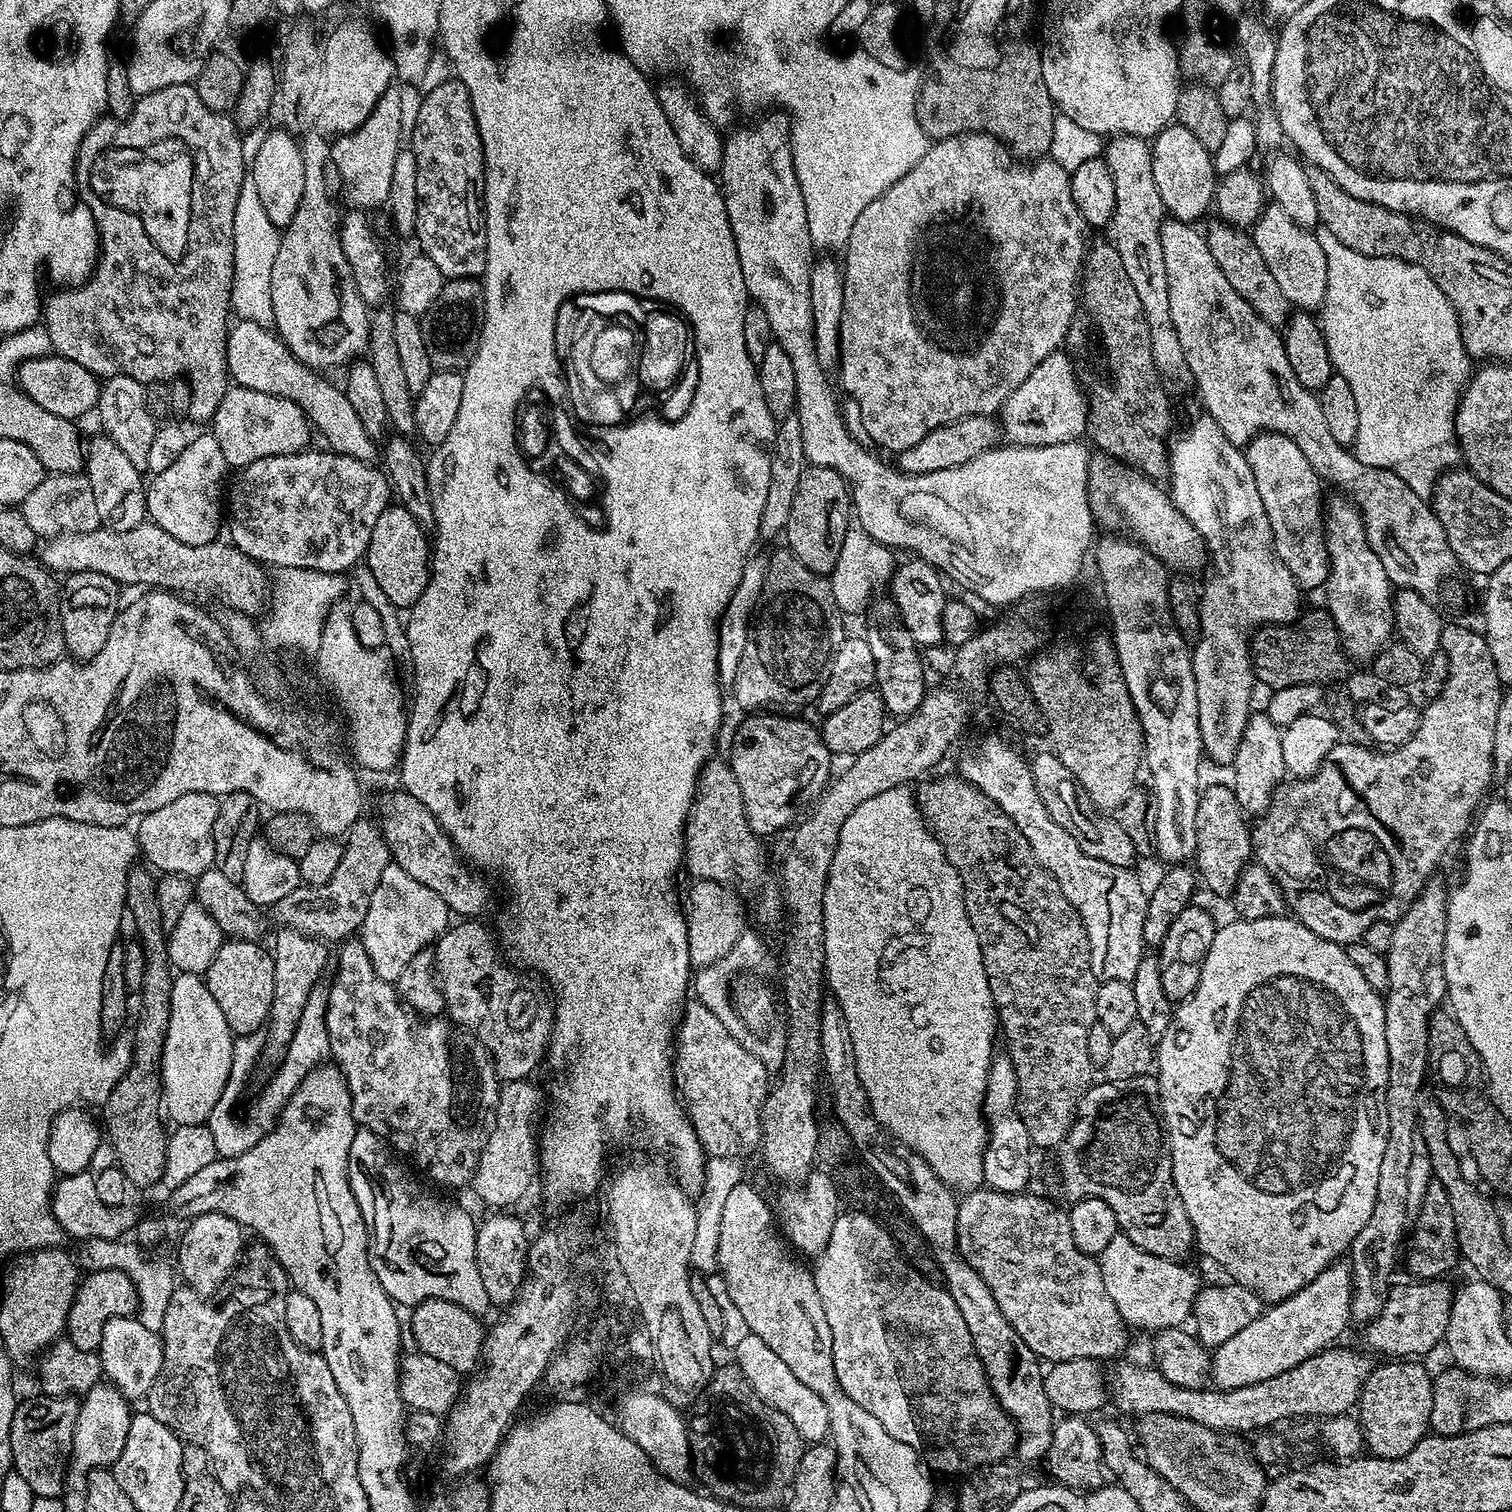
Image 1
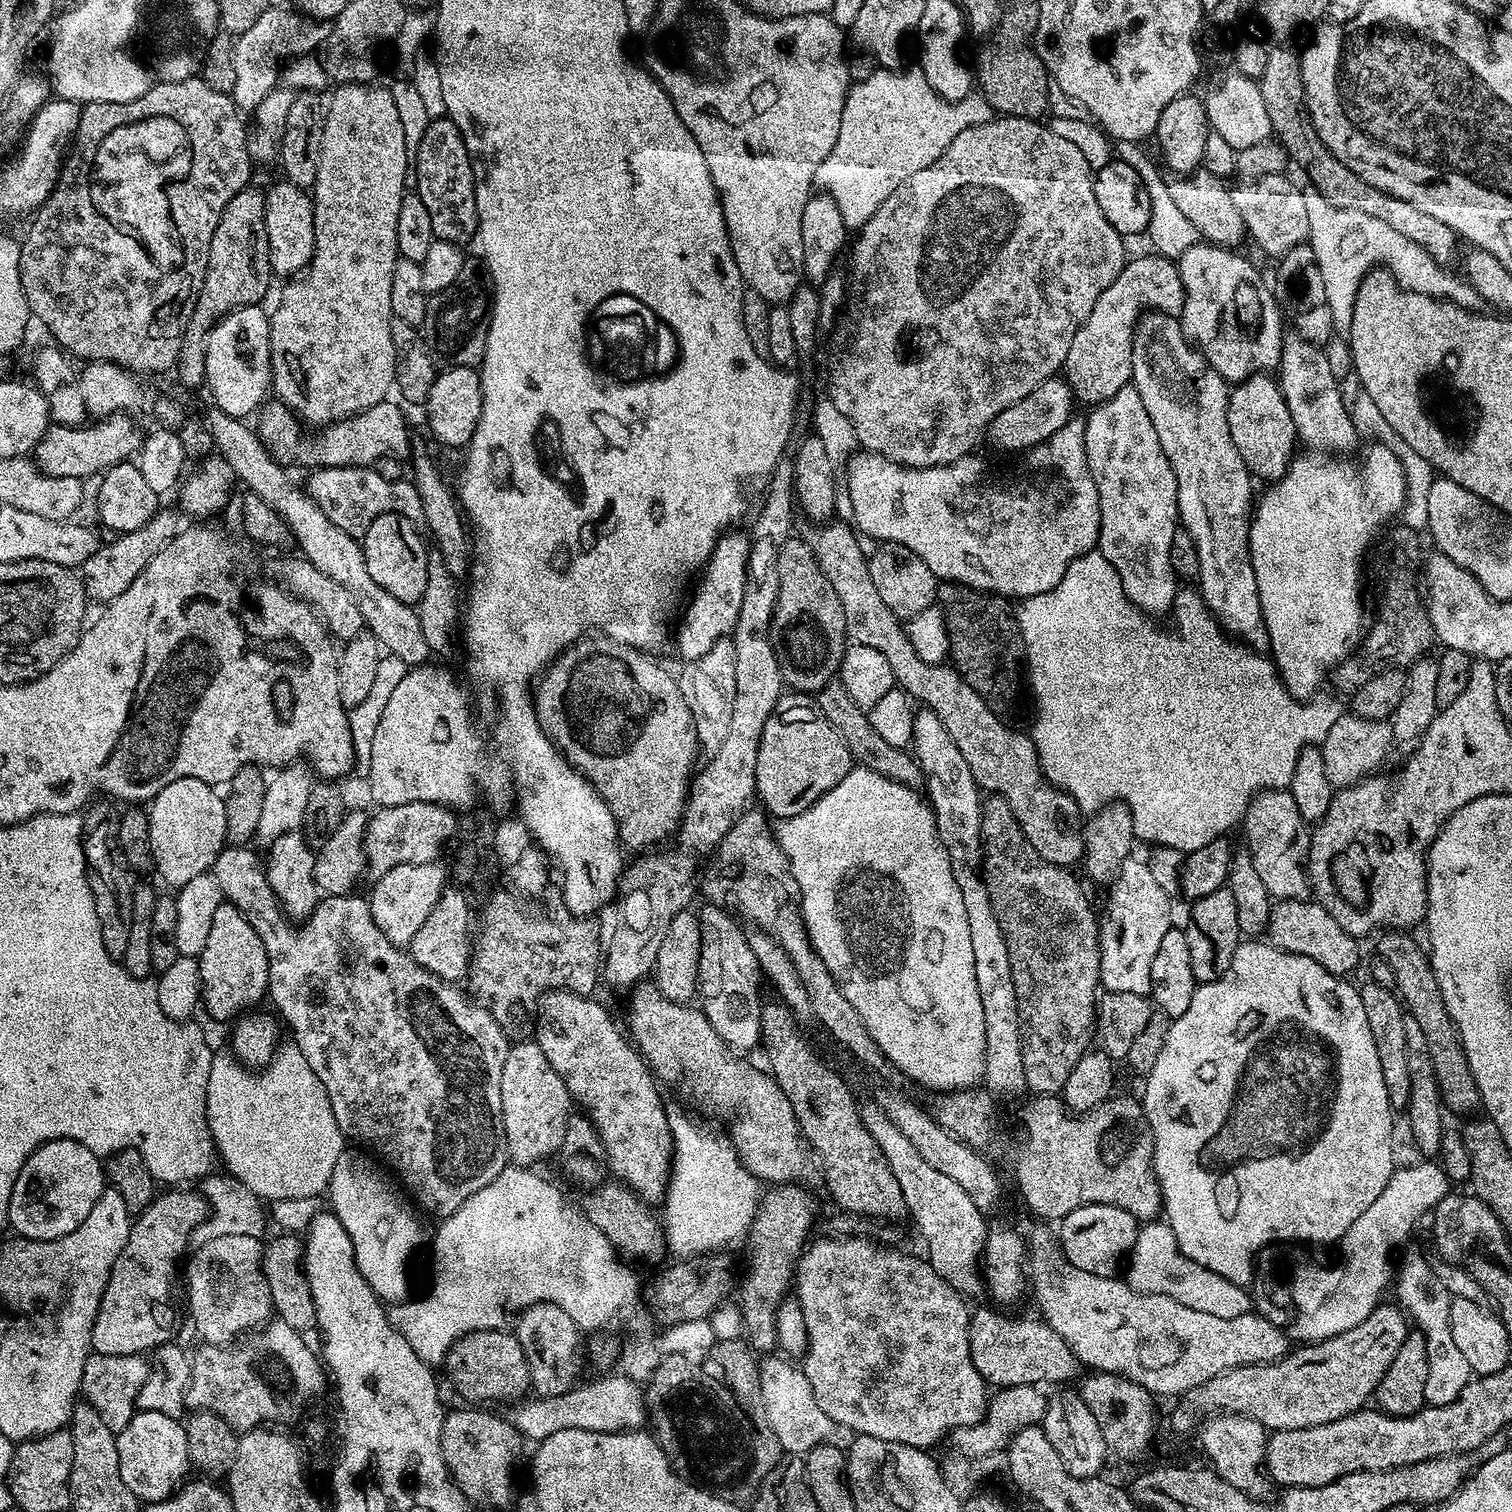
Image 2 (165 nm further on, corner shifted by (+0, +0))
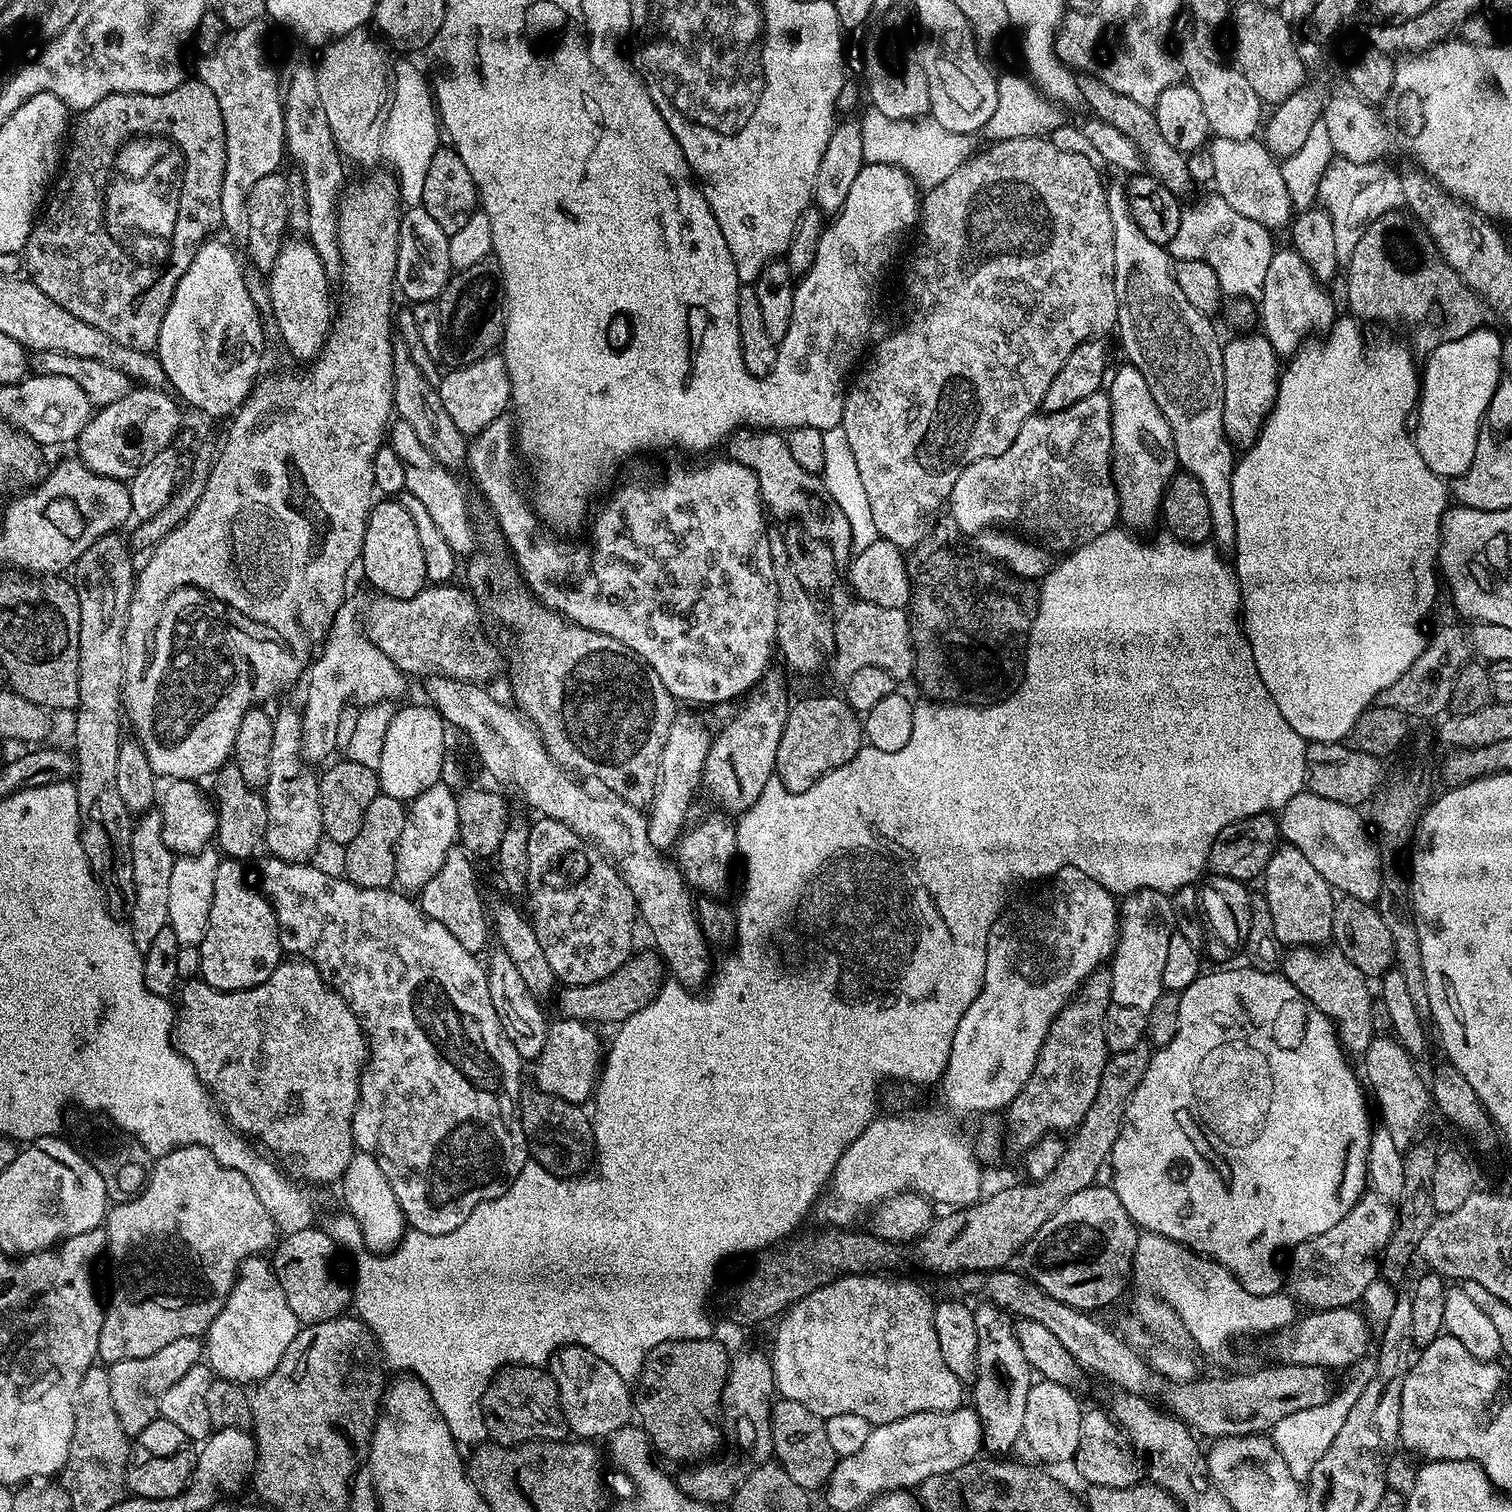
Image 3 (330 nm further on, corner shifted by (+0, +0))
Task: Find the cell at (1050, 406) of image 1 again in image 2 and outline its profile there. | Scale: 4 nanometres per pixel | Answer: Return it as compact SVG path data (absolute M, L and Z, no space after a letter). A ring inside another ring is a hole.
M1159 254L1151 255L1129 259L1125 263L1118 278L1114 278L1114 282L1098 294L1098 302L1094 302L1090 318L1082 322L1078 334L1074 334L1074 342L1070 342L1070 354L1063 371L1072 387L1072 395L1079 403L1081 400L1087 406L1101 404L1114 398L1122 386L1129 384L1136 323L1145 310L1183 309L1184 287L1177 261Z

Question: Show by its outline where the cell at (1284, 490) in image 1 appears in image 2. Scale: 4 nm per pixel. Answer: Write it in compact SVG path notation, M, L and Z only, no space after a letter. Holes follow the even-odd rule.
M1271 375L1251 376L1229 391L1226 422L1230 422L1230 438L1238 446L1238 454L1242 454L1242 462L1257 481L1275 482L1285 476L1298 441L1294 418L1290 418L1280 385Z

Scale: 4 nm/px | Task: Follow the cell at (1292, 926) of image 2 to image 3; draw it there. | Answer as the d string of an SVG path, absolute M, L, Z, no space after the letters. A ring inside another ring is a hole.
M1311 947L1291 949L1283 957L1282 974L1314 1007L1322 1010L1322 1014L1326 1014L1329 1020L1335 1022L1336 1035L1339 1036L1345 1053L1362 1054L1370 1046L1374 1035L1374 1029L1372 1029L1372 996L1368 993L1368 980L1364 977L1367 975L1361 968L1351 964L1338 950L1324 951L1328 950L1313 950Z

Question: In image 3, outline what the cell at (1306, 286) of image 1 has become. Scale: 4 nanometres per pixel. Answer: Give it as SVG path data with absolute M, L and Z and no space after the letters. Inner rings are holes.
M1218 136L1211 141L1210 151L1214 160L1211 183L1234 210L1269 230L1276 230L1284 223L1285 227L1293 219L1294 207L1282 180L1280 164L1259 139L1231 140Z

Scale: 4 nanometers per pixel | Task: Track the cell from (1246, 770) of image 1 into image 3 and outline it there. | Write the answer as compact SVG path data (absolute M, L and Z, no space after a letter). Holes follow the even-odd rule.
M1294 845L1277 847L1262 875L1262 898L1268 904L1270 918L1274 918L1274 934L1281 945L1289 949L1324 946L1332 940L1334 918L1334 889L1322 878L1313 864Z

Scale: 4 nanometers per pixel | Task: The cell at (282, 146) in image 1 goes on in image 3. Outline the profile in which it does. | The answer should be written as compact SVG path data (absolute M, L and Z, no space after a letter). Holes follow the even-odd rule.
M288 238L280 245L274 266L267 273L270 290L270 319L280 331L280 340L296 360L311 362L324 348L324 341L332 330L334 304L328 297L330 274L325 270L322 258L304 238Z

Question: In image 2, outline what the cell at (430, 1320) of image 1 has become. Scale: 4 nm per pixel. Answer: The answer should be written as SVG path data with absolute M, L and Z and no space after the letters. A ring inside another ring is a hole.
M508 1330L471 1332L469 1336L461 1336L444 1357L443 1367L448 1368L457 1394L464 1399L461 1401L472 1406L512 1406L524 1400L532 1387L526 1355L516 1335Z

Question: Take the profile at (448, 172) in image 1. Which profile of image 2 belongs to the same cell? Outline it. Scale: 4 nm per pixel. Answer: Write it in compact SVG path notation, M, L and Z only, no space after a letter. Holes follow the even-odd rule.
M429 119L426 134L414 149L414 176L415 172L414 192L430 213L430 226L434 226L436 239L467 245L467 240L477 235L476 179L472 173L472 159L466 150L466 142L452 120Z

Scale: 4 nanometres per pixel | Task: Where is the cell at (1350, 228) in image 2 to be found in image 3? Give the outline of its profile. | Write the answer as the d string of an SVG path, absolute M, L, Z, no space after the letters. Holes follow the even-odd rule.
M1335 158L1322 175L1318 200L1324 211L1330 214L1330 222L1334 225L1334 247L1338 250L1338 258L1342 262L1346 262L1354 254L1354 246L1358 246L1358 238L1362 238L1368 224L1374 222L1382 214L1397 211L1404 204L1404 195L1402 194L1400 176L1397 173L1392 173L1384 165L1384 162L1359 164Z

